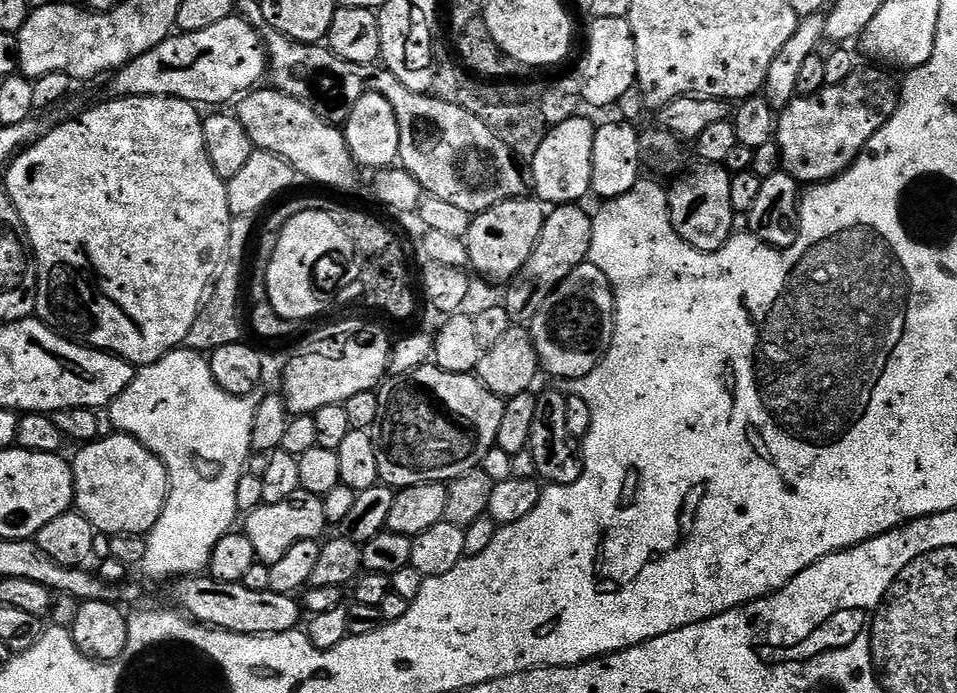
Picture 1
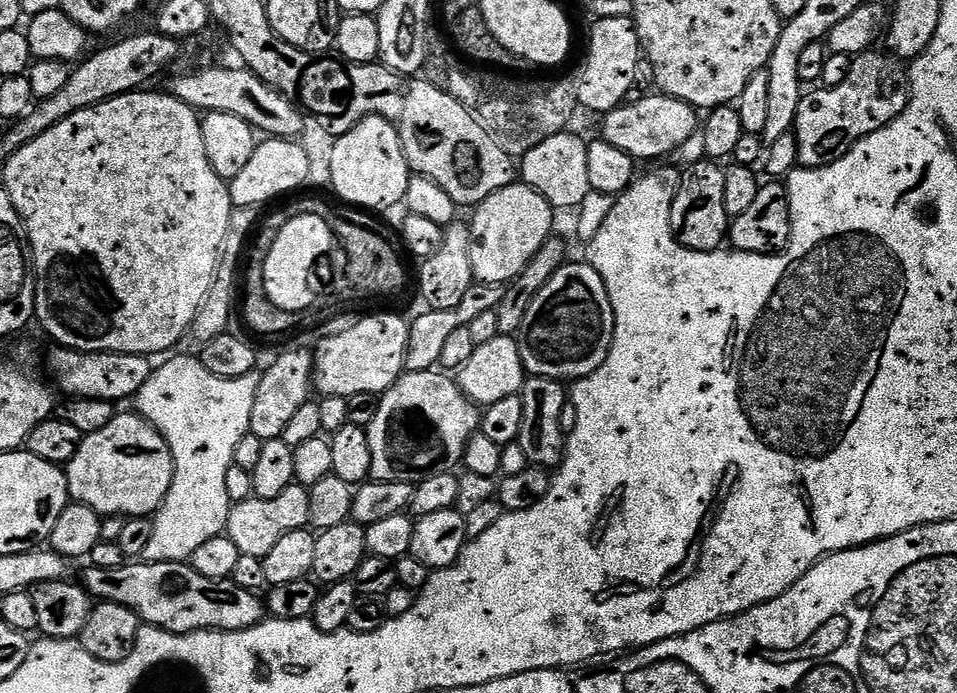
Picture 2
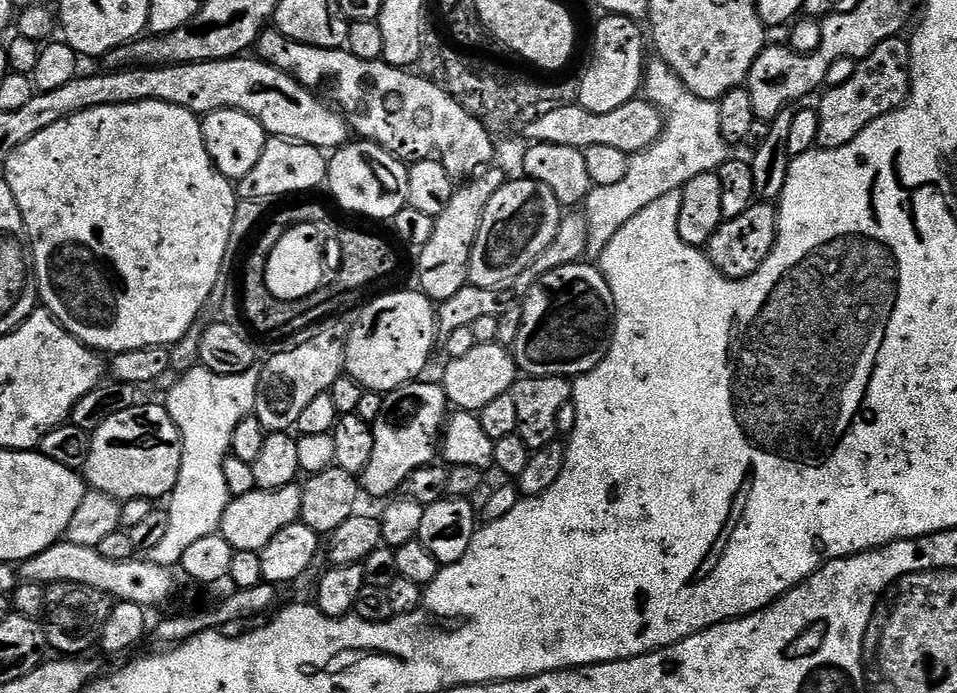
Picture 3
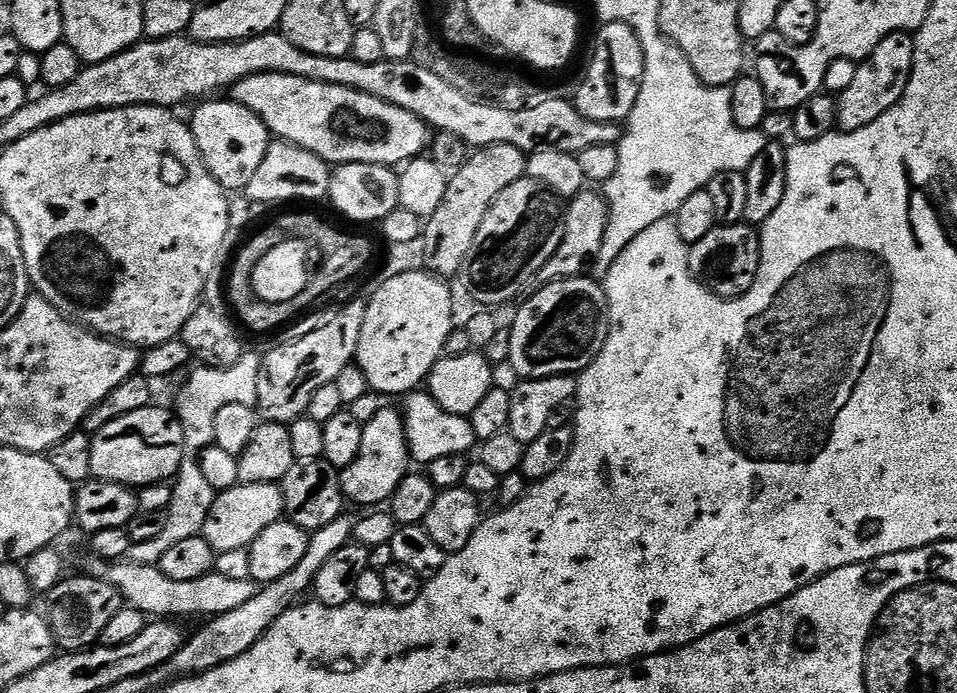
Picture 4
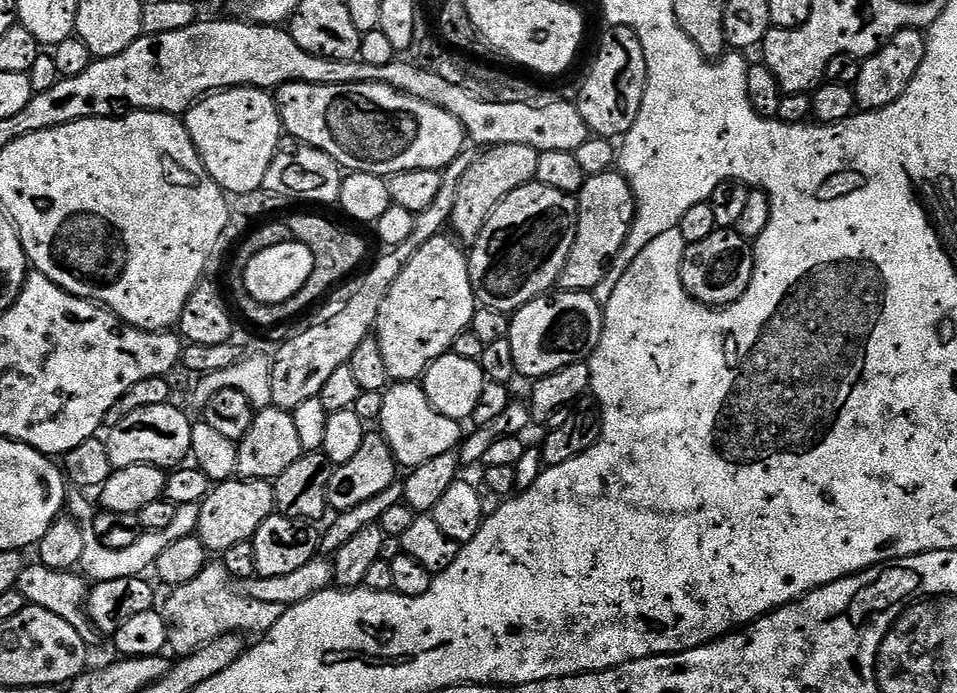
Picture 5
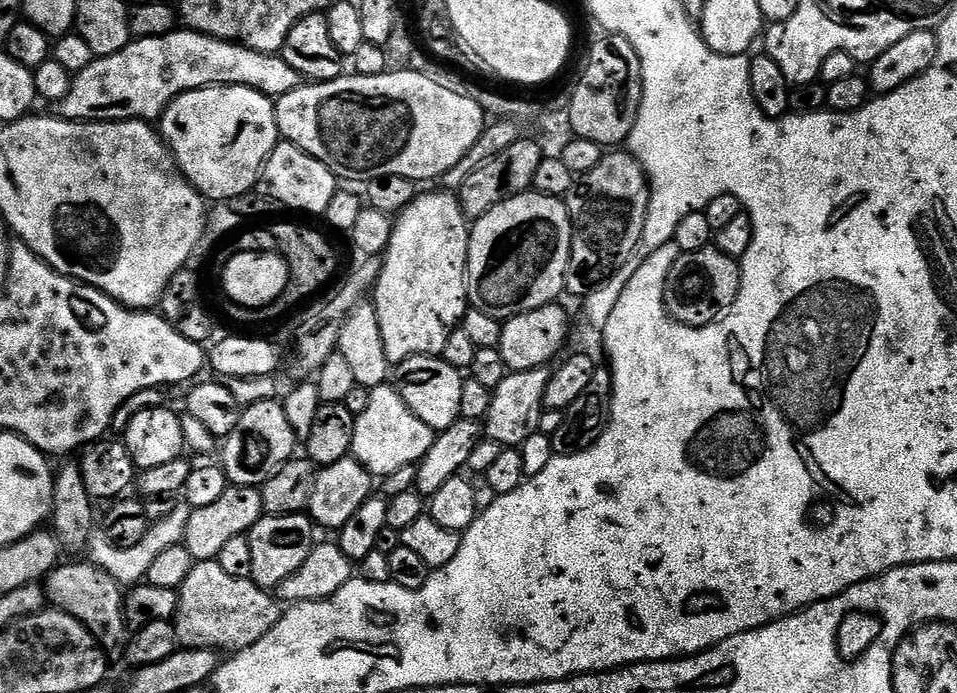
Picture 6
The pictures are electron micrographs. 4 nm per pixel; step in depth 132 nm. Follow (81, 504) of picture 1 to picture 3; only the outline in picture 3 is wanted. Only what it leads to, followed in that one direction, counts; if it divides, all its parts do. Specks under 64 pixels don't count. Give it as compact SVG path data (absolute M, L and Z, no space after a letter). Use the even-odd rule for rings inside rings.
M137 402L130 410L122 410L122 414L114 414L114 418L106 418L106 422L102 422L102 426L98 426L96 432L91 433L88 441L88 457L86 458L86 466L82 470L82 475L86 481L87 487L94 492L102 494L110 494L121 502L130 498L142 498L143 500L159 501L158 498L167 497L174 490L174 486L178 482L178 474L182 466L182 438L178 426L174 422L174 418L170 418L167 407L163 403L160 404L144 404Z

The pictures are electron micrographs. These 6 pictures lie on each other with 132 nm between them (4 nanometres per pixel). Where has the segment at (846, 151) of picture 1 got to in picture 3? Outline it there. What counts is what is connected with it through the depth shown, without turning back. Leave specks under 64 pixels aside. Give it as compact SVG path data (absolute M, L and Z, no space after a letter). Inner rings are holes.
M892 36L859 61L854 74L842 82L842 86L828 88L823 93L825 96L818 103L820 122L817 145L820 148L841 148L854 142L854 138L858 138L858 134L862 134L870 122L902 107L908 99L908 89L911 86L912 49L909 41L900 36Z

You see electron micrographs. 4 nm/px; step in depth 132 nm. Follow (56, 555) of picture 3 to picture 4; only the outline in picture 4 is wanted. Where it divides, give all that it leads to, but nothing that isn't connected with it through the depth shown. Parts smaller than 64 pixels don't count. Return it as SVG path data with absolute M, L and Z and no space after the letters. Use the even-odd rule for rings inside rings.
M89 559L87 575L110 582L123 594L131 607L142 610L149 618L184 618L180 616L204 616L211 618L227 614L229 610L238 610L238 606L250 602L258 591L255 580L233 581L222 578L215 570L202 578L191 582L178 582L169 578L162 569L152 562L109 562L107 560Z

